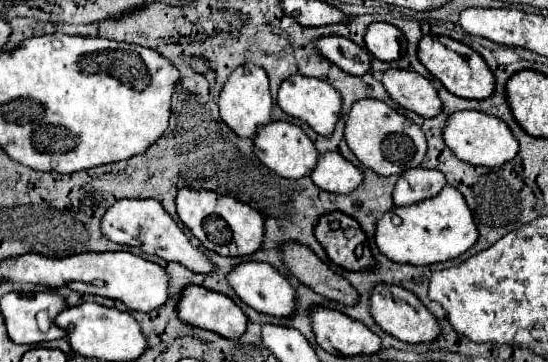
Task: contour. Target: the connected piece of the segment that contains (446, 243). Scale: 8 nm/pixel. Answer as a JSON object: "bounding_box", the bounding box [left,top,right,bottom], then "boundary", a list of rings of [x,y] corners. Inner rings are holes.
{"bounding_box":[374,185,478,265],"boundary":[[[446,185],[436,197],[424,199],[422,203],[414,203],[410,207],[394,207],[390,211],[380,215],[376,221],[374,239],[380,253],[384,253],[388,259],[394,259],[396,263],[432,265],[438,261],[448,261],[468,251],[478,239],[472,213],[462,193],[452,185]],[[390,211],[402,219],[402,225],[392,225]]]}

